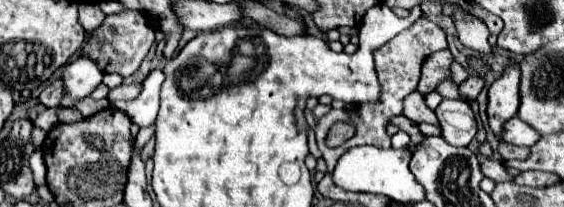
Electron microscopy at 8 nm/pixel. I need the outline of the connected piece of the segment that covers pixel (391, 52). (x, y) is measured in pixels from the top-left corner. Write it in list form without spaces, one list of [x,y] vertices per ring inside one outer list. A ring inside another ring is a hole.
[[[418,18],[410,28],[406,28],[404,32],[400,32],[398,36],[394,36],[388,44],[384,44],[380,50],[376,50],[374,54],[374,60],[376,60],[376,74],[378,74],[378,82],[380,82],[380,100],[378,102],[372,102],[372,104],[360,104],[358,108],[358,114],[348,114],[346,110],[330,110],[326,116],[322,116],[318,120],[318,126],[316,126],[316,138],[318,138],[318,148],[322,150],[322,158],[328,166],[328,172],[334,170],[338,158],[348,150],[348,148],[354,148],[354,146],[360,146],[360,144],[372,144],[372,146],[378,146],[378,148],[390,148],[392,142],[390,142],[390,136],[386,134],[386,126],[390,122],[390,118],[394,116],[400,116],[402,110],[404,110],[404,98],[416,90],[418,86],[418,80],[420,80],[420,66],[424,62],[424,58],[428,58],[430,54],[438,52],[438,50],[444,50],[448,48],[446,44],[446,34],[434,24],[430,22],[428,18]],[[334,120],[350,120],[352,124],[356,124],[358,132],[352,140],[344,142],[342,146],[338,148],[328,148],[326,146],[326,134],[330,130],[330,126],[334,124]]]

